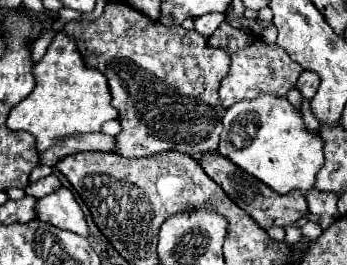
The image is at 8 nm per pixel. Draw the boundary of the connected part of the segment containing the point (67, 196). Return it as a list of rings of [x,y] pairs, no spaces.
[[[61,187],[59,191],[39,199],[37,217],[59,229],[67,229],[81,237],[89,237],[85,213],[81,211],[75,195],[67,187]]]

